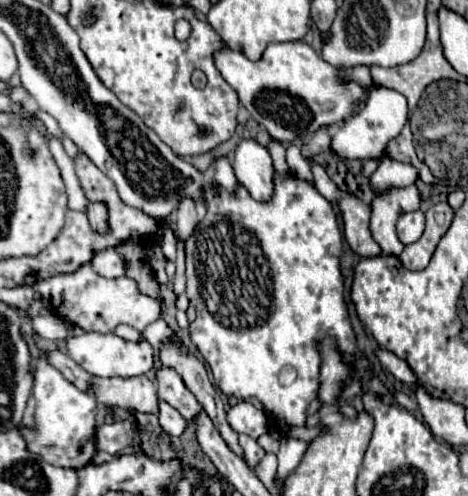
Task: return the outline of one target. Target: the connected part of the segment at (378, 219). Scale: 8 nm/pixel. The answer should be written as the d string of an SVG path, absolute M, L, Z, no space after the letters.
M415 186L407 188L393 188L381 196L373 198L373 212L371 212L371 234L375 242L381 246L383 254L399 256L403 250L401 240L395 234L397 218L405 212L419 210L419 190Z

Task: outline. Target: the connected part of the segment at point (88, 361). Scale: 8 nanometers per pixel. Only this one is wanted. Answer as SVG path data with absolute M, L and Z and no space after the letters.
M87 332L81 336L71 336L67 338L67 354L81 366L85 368L85 372L93 374L93 376L103 376L103 378L111 378L111 376L141 376L145 372L149 372L153 368L153 348L149 342L125 342L115 334L95 334L95 332Z

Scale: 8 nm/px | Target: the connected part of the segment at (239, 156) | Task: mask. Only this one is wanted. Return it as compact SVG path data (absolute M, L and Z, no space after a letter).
M241 140L235 150L233 170L239 184L255 200L267 202L273 196L275 170L265 146L259 146L255 140Z

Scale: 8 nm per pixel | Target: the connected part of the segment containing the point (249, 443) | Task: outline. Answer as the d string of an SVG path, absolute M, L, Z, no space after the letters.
M239 434L239 444L241 444L243 452L245 452L245 462L247 462L251 468L255 468L257 462L263 458L265 450L257 444L257 440L253 440L253 438L247 436L247 434Z

